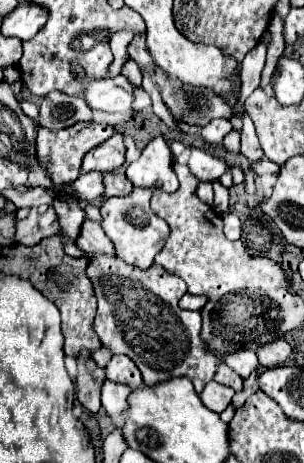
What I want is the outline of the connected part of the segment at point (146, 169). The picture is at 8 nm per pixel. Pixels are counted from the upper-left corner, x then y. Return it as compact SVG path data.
M155 137L141 153L141 157L127 167L127 179L135 187L161 189L167 193L177 191L179 181L173 171L175 157L163 137Z

